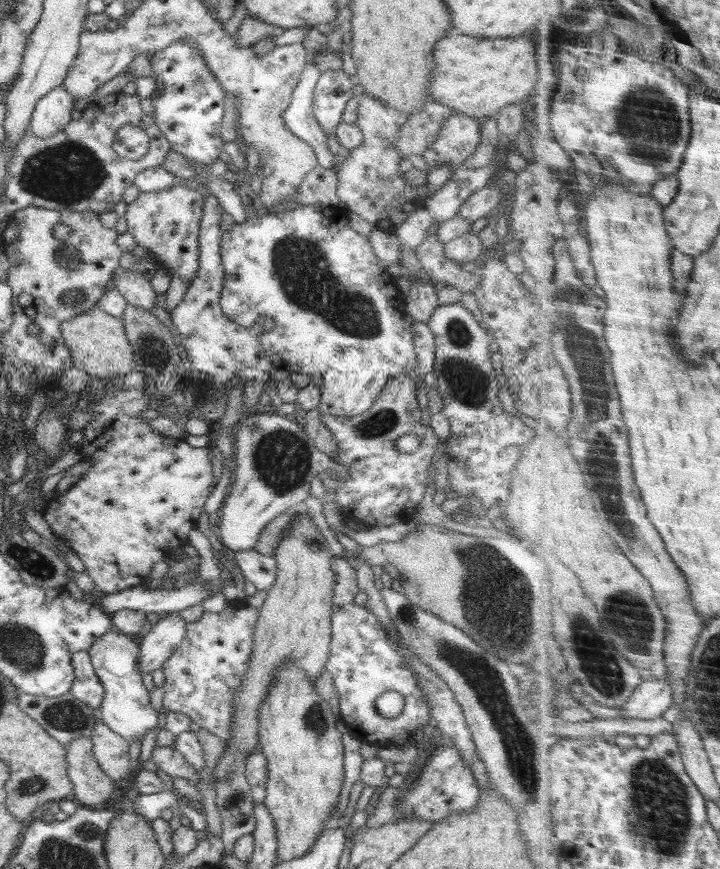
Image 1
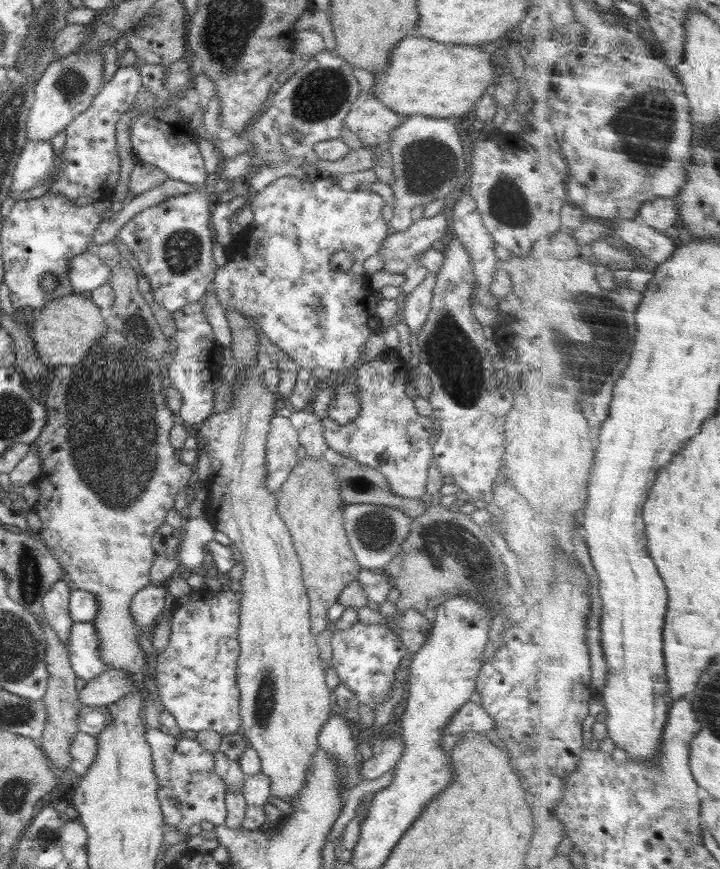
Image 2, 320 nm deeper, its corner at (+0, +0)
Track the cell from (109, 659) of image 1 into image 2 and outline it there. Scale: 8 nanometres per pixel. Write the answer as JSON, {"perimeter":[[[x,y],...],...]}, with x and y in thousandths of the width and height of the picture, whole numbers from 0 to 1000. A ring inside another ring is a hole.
{"perimeter":[[[103,716],[97,723],[93,749],[100,771],[114,783],[128,783],[153,769],[140,758],[136,732],[129,716]]]}

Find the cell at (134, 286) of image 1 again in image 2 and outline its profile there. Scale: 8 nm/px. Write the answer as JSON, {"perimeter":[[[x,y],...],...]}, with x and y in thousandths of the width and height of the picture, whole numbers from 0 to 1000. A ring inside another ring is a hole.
{"perimeter":[[[131,289],[115,290],[96,299],[94,322],[99,325],[101,336],[113,338],[118,334],[131,334],[140,327],[150,326],[154,311]]]}

